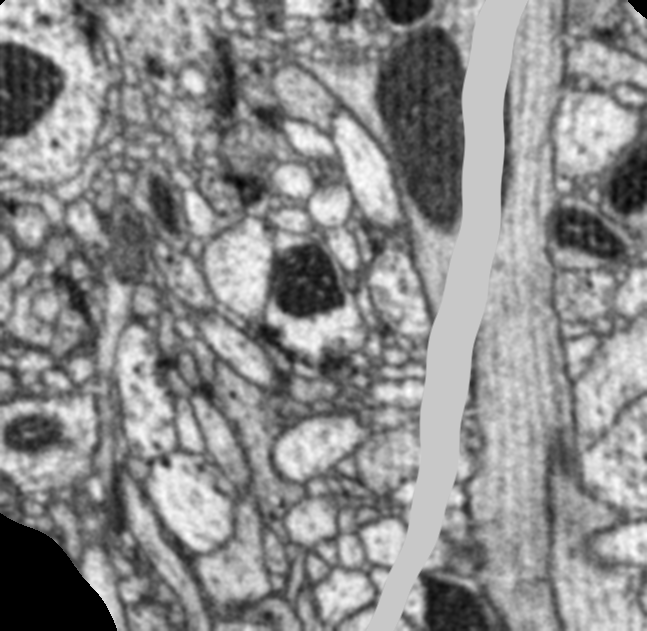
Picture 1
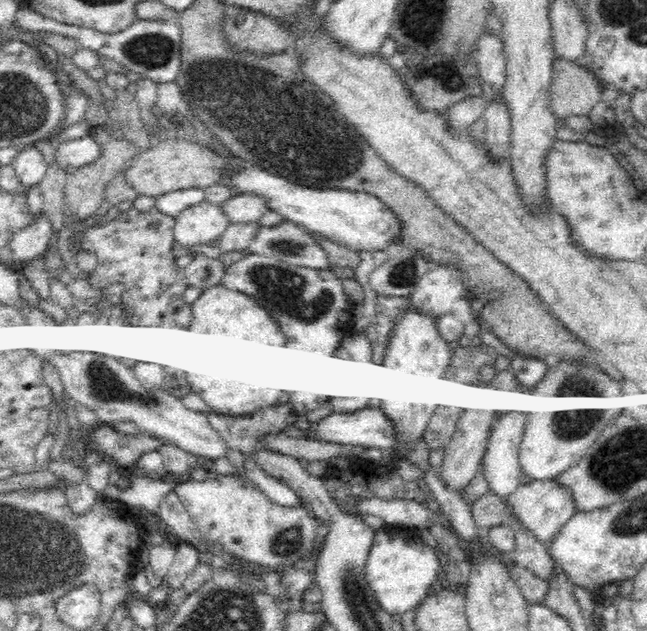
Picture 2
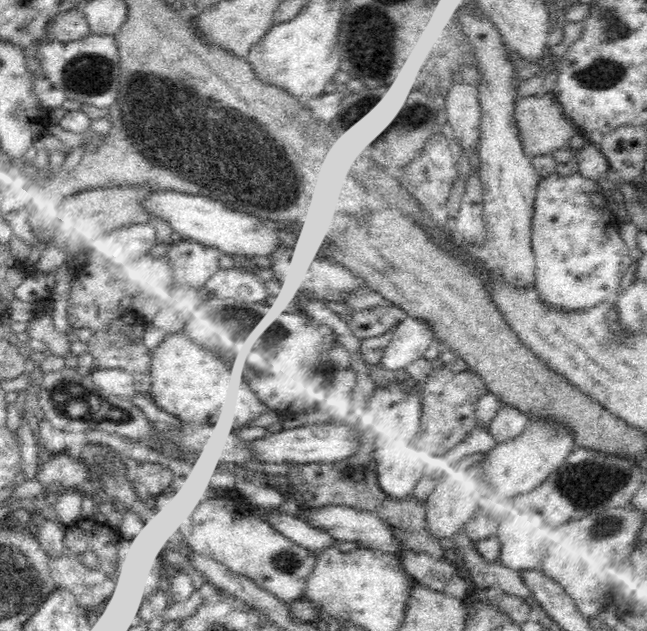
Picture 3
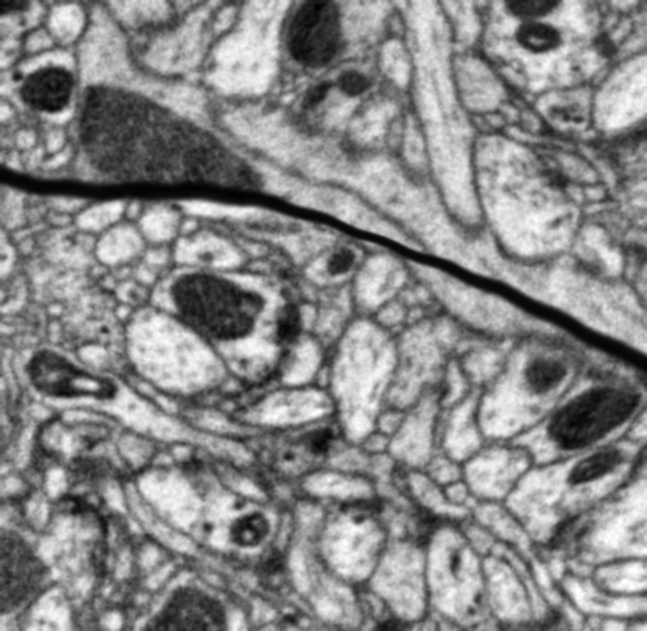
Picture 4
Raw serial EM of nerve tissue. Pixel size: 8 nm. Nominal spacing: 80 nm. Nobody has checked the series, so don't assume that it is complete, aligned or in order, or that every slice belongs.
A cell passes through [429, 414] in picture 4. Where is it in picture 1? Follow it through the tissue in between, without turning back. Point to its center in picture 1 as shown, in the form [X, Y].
[314, 520]

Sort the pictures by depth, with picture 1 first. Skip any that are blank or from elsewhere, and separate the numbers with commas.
1, 3, 4, 2

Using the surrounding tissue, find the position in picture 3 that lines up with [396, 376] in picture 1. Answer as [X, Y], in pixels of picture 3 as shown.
[382, 345]

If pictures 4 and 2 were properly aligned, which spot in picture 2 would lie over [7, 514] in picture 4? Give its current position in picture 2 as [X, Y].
[48, 506]

